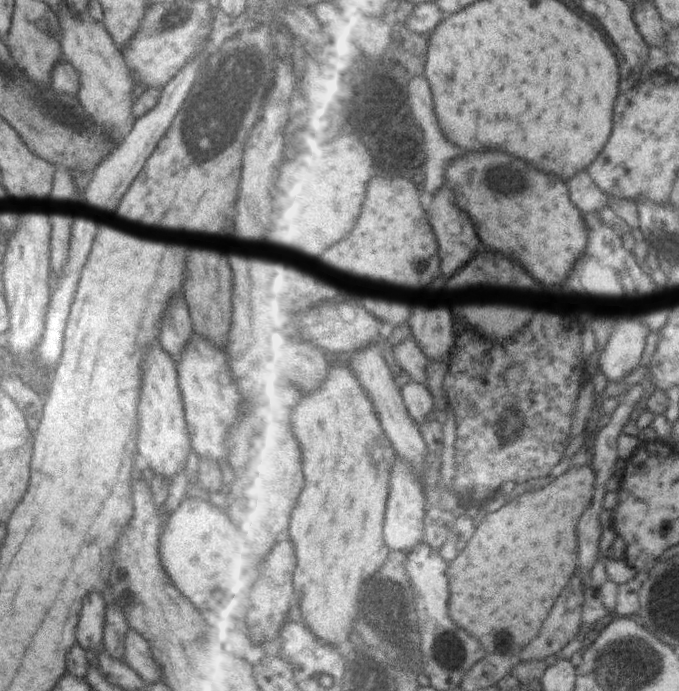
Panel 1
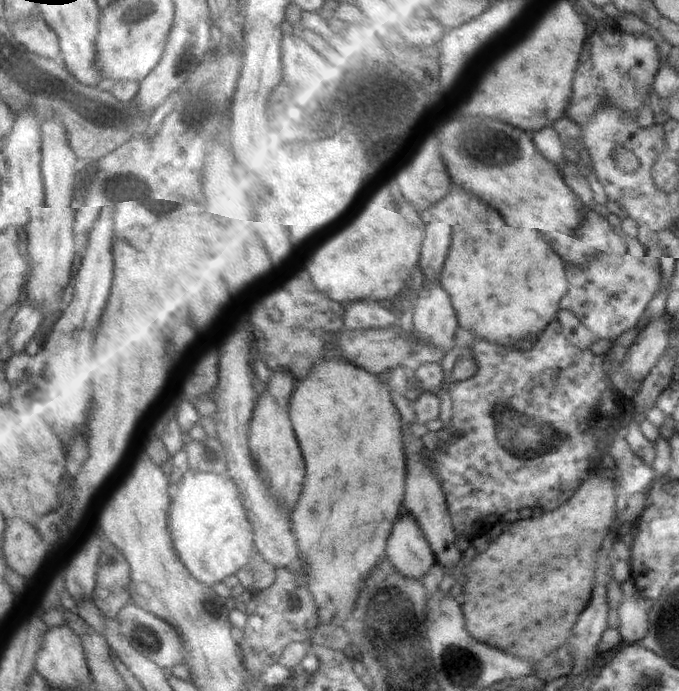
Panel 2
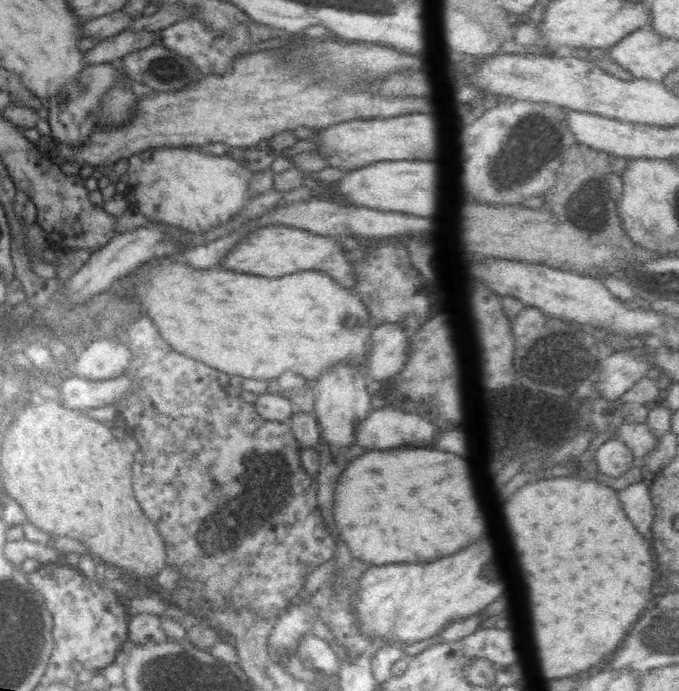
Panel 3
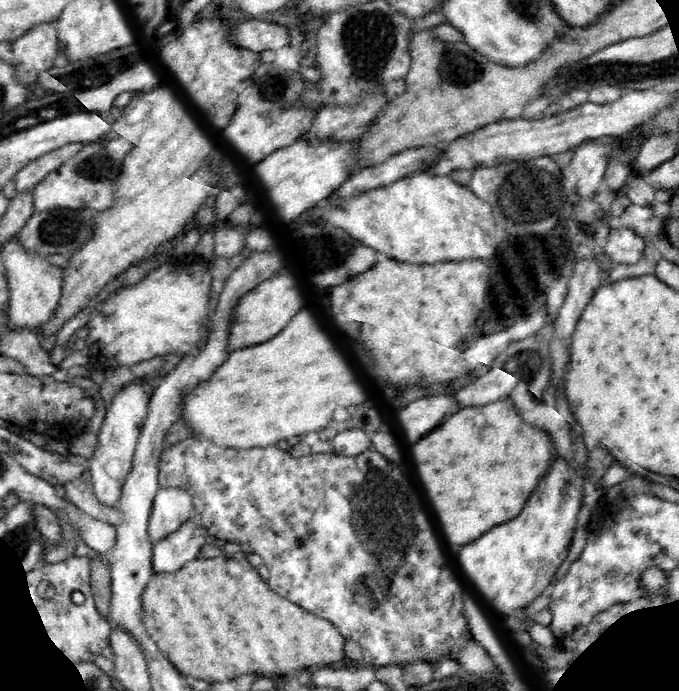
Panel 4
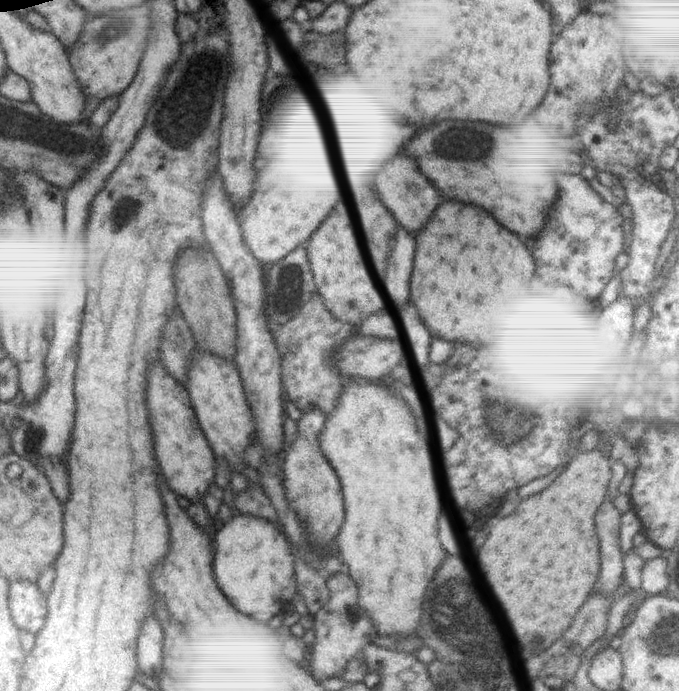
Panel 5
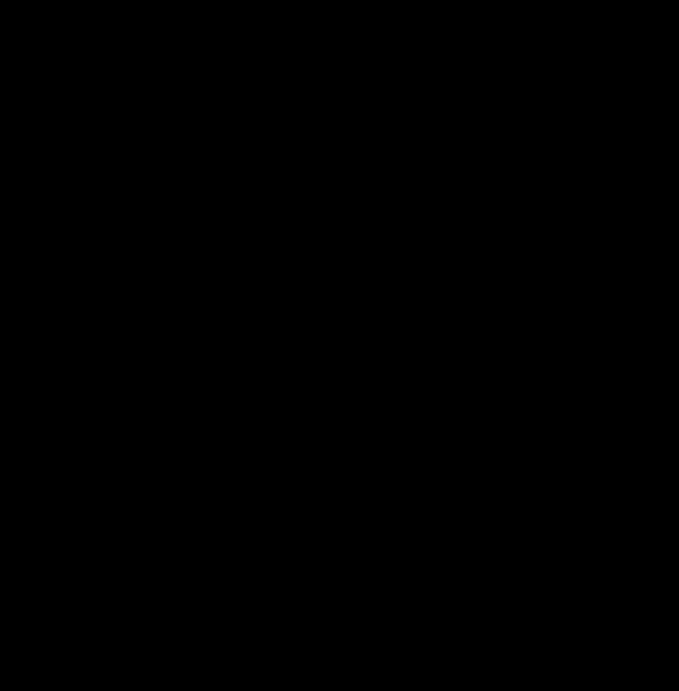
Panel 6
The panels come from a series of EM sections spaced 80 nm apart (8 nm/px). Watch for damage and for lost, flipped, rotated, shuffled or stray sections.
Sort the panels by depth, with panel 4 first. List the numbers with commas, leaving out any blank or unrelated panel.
4, 3, 2, 5, 1

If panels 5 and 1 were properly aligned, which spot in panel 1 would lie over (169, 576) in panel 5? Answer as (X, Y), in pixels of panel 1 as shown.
(119, 541)

